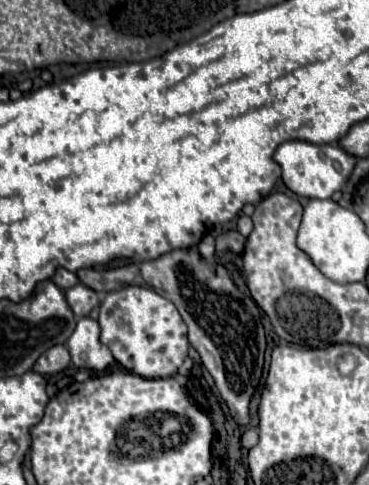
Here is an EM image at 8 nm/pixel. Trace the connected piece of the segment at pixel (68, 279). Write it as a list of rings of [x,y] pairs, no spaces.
[[[60,268],[60,270],[56,270],[56,272],[54,272],[52,282],[54,282],[58,288],[68,290],[68,288],[72,288],[72,286],[76,286],[76,284],[78,284],[78,276],[76,276],[74,272],[70,272],[70,270]]]

